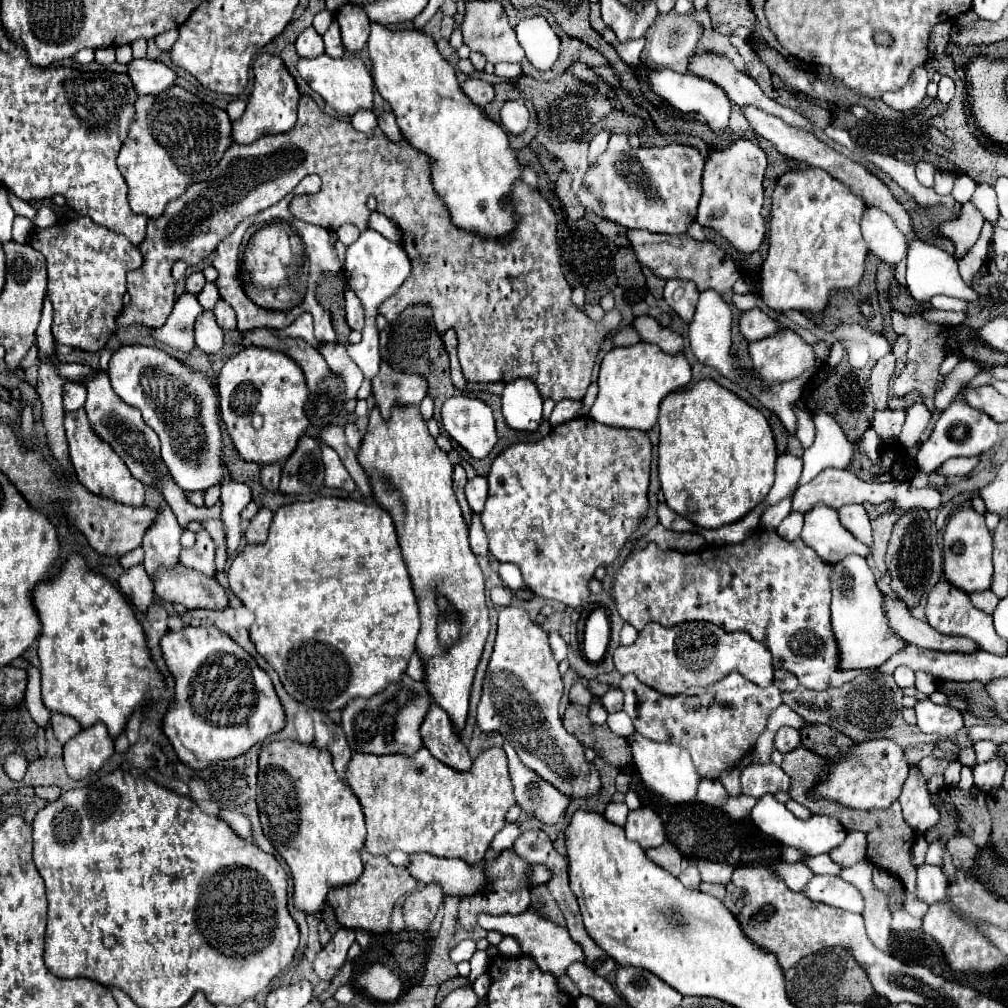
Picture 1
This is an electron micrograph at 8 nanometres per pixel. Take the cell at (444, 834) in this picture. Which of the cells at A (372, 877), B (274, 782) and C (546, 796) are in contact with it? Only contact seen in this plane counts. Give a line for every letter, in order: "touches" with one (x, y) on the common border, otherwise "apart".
A: touches (374, 854)
B: touches (361, 808)
C: touches (509, 775)

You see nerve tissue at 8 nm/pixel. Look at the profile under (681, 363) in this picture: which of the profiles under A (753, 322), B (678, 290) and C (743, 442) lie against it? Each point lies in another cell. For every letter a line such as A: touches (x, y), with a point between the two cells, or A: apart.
A: apart
B: apart
C: touches (663, 398)

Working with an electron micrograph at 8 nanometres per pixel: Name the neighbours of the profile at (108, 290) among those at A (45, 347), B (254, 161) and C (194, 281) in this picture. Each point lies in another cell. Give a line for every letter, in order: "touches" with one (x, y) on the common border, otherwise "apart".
A: touches (52, 317)
B: touches (134, 269)
C: apart

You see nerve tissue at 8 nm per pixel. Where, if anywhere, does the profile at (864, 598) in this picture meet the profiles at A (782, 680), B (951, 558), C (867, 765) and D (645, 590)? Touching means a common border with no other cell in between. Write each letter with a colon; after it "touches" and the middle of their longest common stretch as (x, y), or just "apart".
A: apart
B: apart
C: apart
D: touches (831, 629)

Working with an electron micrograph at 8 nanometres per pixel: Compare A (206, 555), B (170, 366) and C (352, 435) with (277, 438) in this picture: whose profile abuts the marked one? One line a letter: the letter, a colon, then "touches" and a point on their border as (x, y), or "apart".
A: apart
B: touches (218, 393)
C: apart

